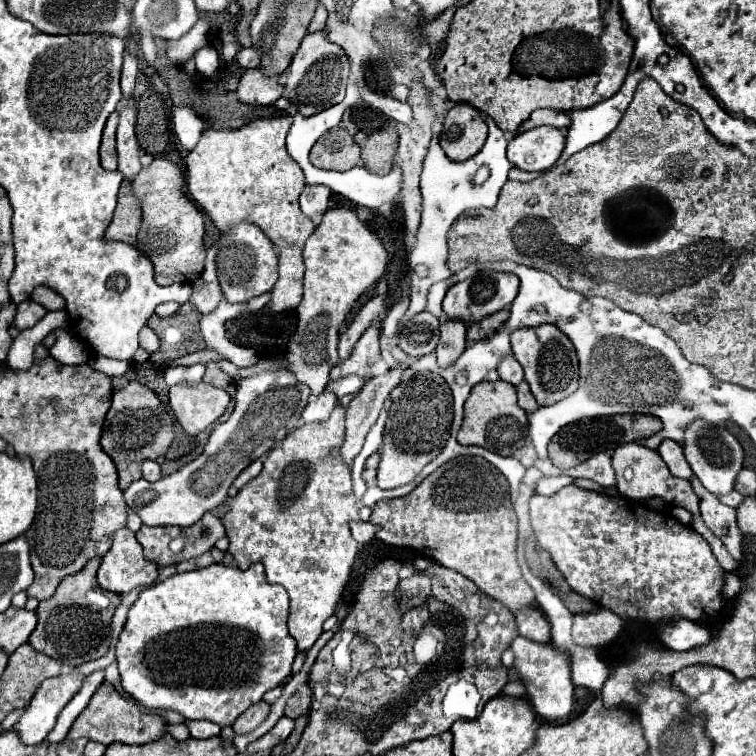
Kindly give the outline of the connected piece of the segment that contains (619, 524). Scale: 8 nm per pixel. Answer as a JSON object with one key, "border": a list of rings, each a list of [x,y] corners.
{"border":[[[569,485],[553,497],[531,497],[531,525],[535,539],[551,553],[553,563],[563,573],[571,589],[609,607],[623,619],[651,621],[651,625],[659,625],[675,617],[685,617],[709,625],[725,607],[721,589],[723,575],[727,571],[719,567],[709,543],[693,531],[693,527],[681,525],[669,513],[649,511],[627,497],[607,497],[603,493]]]}

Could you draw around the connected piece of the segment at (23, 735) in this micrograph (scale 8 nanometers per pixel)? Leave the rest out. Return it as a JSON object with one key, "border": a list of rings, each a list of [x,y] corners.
{"border":[[[65,671],[57,677],[47,679],[33,695],[21,719],[13,725],[13,731],[19,735],[21,743],[25,745],[43,743],[49,731],[55,727],[57,715],[79,691],[81,683],[83,675],[79,675],[77,671]]]}

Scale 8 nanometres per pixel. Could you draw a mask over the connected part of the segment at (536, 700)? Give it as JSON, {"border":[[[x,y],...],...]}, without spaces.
{"border":[[[515,637],[511,643],[511,651],[515,653],[515,669],[525,683],[529,701],[533,711],[547,719],[547,721],[559,721],[567,719],[573,707],[573,681],[571,681],[571,661],[569,655],[559,651],[553,643],[537,643],[527,637]]]}

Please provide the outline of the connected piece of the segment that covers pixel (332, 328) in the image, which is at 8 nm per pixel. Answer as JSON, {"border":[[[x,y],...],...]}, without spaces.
{"border":[[[329,209],[315,233],[305,243],[305,295],[297,307],[297,331],[287,345],[289,371],[297,381],[311,389],[311,395],[321,395],[329,383],[329,371],[339,361],[337,339],[339,327],[351,311],[353,303],[373,283],[381,279],[387,267],[387,251],[381,241],[357,219],[351,209]]]}

